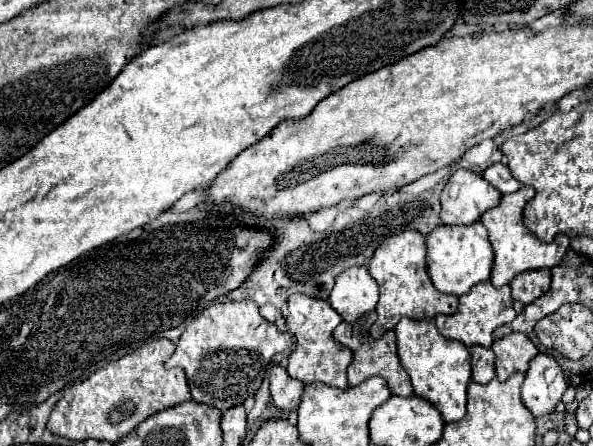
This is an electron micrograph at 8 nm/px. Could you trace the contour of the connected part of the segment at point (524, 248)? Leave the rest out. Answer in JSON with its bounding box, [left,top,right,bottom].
[480,186,570,286]

